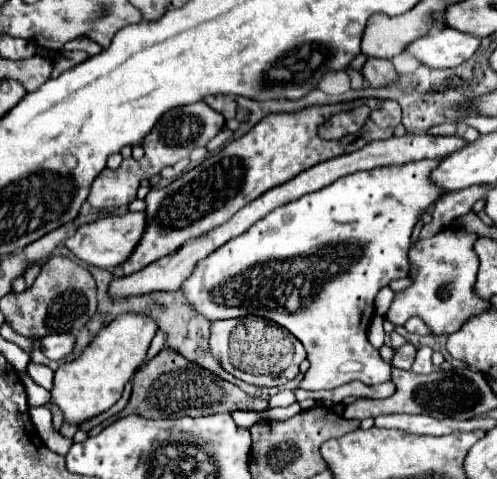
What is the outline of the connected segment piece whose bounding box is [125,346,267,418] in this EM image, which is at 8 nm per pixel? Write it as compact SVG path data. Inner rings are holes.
M163 348L157 356L145 362L131 380L133 392L131 402L125 412L149 416L149 418L183 418L183 416L209 416L219 412L233 412L233 410L265 410L267 400L251 398L239 386L225 382L223 378L211 374L209 370L201 368L195 362L189 362L173 348ZM233 394L233 400L231 400Z

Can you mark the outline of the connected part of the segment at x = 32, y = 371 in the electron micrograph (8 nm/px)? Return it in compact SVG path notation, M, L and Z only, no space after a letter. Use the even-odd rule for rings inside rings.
M29 362L29 364L27 364L27 374L29 374L35 382L39 382L39 386L43 386L45 390L51 390L51 388L53 388L53 370L51 370L49 366Z

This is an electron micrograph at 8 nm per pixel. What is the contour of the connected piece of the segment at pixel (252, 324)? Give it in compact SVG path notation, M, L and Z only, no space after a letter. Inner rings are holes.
M249 316L241 324L239 322L241 320L235 318L235 320L215 320L211 324L209 344L211 344L213 356L223 364L227 372L237 376L237 368L239 368L249 374L259 374L255 376L255 380L259 380L257 382L259 386L281 386L287 380L297 376L299 364L305 360L305 348L289 330L285 330L283 326L271 320L263 320L257 316ZM229 334L231 334L231 342L229 342ZM229 358L233 364L229 364Z

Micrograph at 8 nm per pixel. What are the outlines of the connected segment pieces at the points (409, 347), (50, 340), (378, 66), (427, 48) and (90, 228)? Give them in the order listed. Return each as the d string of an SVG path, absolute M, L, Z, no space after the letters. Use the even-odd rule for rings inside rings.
M403 344L401 348L395 350L395 354L393 354L393 358L391 358L391 366L401 368L401 370L409 370L411 364L413 364L415 352L417 352L417 348L415 348L413 344Z
M71 334L45 336L45 338L41 338L41 342L43 342L41 350L49 360L63 360L65 356L69 356L73 352L75 336L71 336Z
M367 58L363 68L361 68L363 78L367 78L371 82L373 88L391 84L397 80L397 72L391 64L391 60L383 60L383 58Z
M455 28L433 30L427 36L409 44L407 52L419 58L421 64L429 68L455 68L461 62L469 60L477 48L481 46L481 38L463 34Z
M127 212L123 216L107 216L93 224L81 226L73 238L65 240L65 246L85 264L113 270L113 268L121 266L133 254L133 250L137 248L141 236L145 232L145 226L147 226L145 212Z

